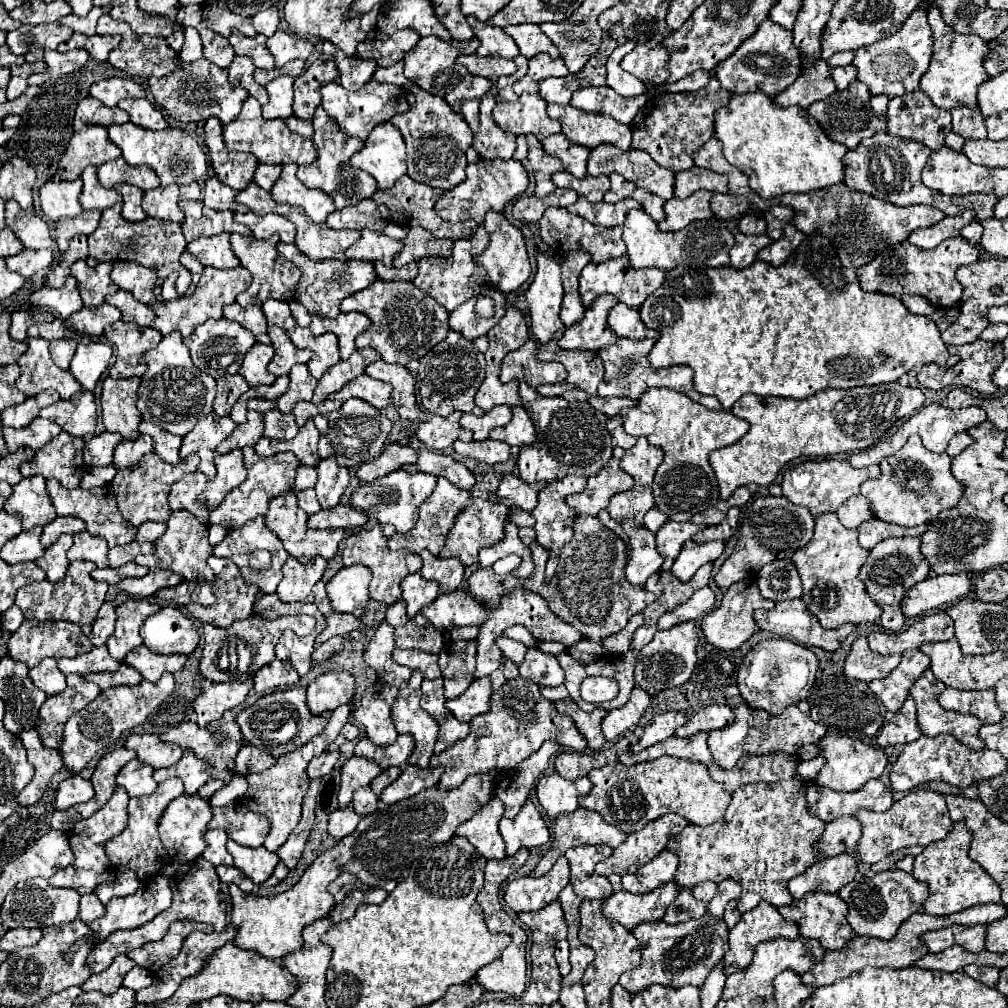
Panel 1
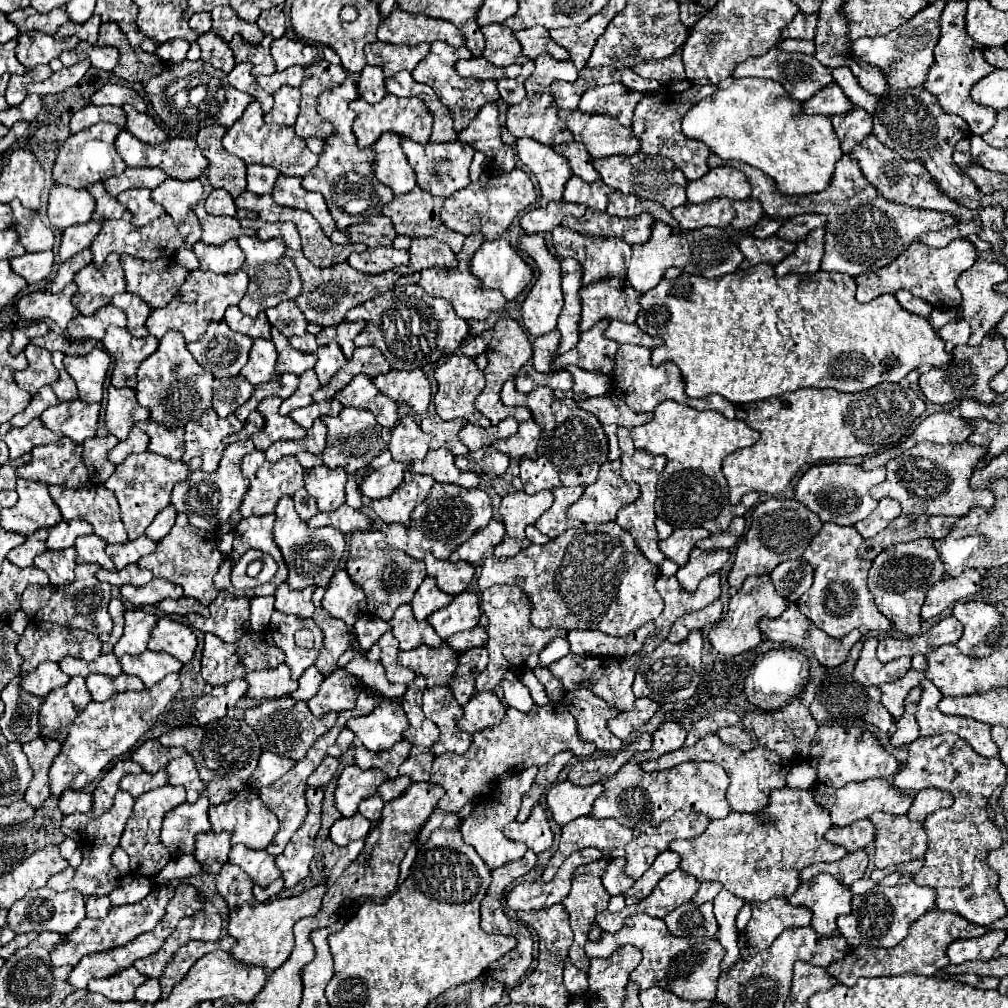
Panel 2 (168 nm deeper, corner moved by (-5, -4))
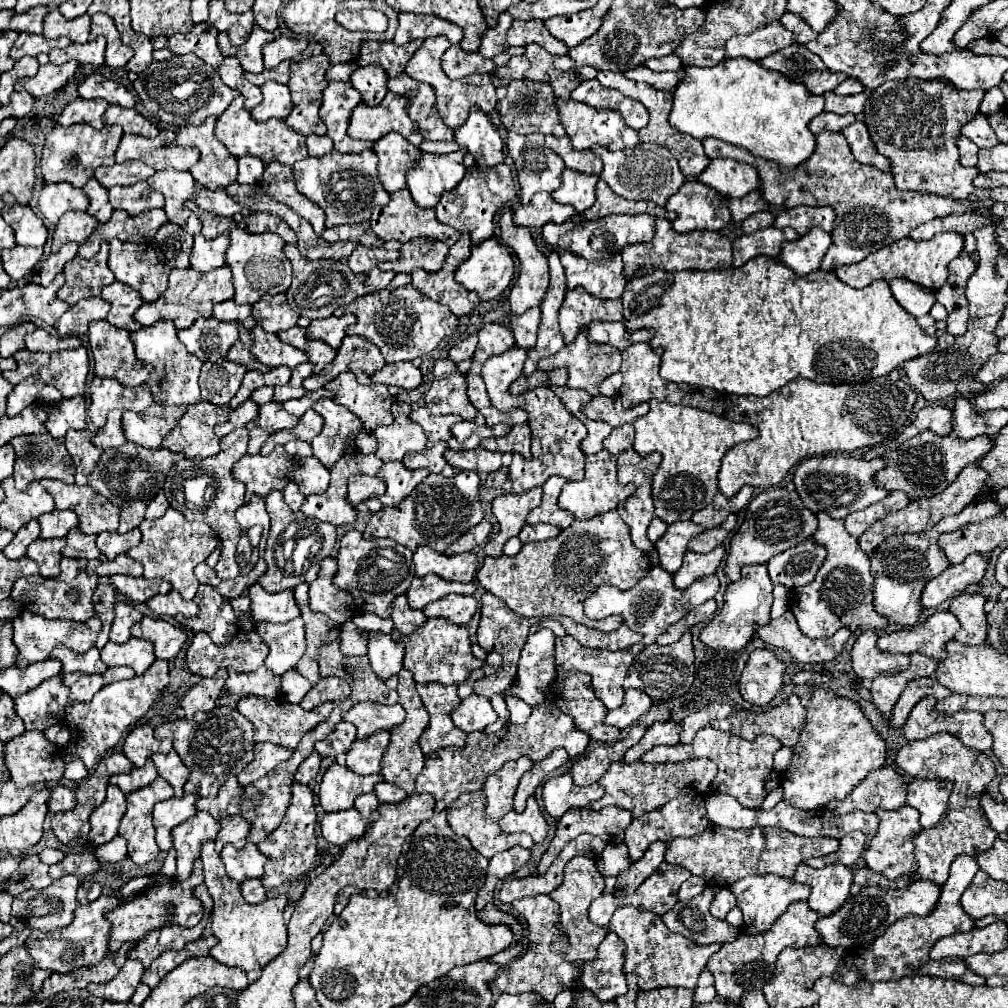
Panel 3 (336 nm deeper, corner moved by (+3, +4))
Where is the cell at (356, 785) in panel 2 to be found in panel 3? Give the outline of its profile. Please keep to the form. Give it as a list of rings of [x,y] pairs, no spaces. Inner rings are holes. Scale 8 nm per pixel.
[[[332,763],[320,783],[318,799],[324,811],[344,811],[354,807],[354,799],[358,795],[370,793],[374,785],[382,781],[382,775],[358,775],[344,765]]]

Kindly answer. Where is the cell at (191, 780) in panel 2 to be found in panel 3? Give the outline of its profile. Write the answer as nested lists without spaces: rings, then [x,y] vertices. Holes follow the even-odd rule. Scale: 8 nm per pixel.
[[[170,751],[168,755],[156,753],[156,755],[152,755],[152,761],[158,769],[158,775],[164,777],[172,785],[174,797],[182,797],[184,795],[182,785],[188,781],[188,767],[182,763],[178,753],[176,751]]]

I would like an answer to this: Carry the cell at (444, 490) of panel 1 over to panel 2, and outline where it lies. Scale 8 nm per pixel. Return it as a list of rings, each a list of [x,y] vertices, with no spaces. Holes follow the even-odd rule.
[[[436,483],[430,495],[412,513],[410,529],[402,525],[390,525],[386,529],[386,539],[382,541],[382,547],[400,549],[414,559],[424,559],[428,551],[432,551],[434,557],[438,559],[448,559],[456,547],[468,541],[472,533],[486,527],[490,519],[492,519],[492,501],[486,491]]]

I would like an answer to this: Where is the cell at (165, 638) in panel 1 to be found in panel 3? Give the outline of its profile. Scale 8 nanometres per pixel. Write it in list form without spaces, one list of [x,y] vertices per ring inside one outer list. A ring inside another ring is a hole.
[[[144,617],[132,627],[132,637],[146,639],[154,645],[156,659],[172,659],[178,655],[186,643],[186,633],[180,627],[174,627],[162,619]]]

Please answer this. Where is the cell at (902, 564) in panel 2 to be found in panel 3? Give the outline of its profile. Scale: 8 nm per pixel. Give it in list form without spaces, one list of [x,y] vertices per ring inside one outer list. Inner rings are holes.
[[[992,499],[986,501],[974,501],[960,515],[946,517],[940,523],[936,523],[932,529],[916,533],[916,535],[894,535],[886,539],[872,555],[872,577],[874,577],[874,611],[882,617],[886,617],[890,623],[898,623],[902,627],[912,627],[918,623],[920,613],[922,613],[922,603],[920,595],[924,585],[940,575],[944,569],[950,567],[950,561],[946,559],[944,551],[938,547],[938,537],[942,533],[954,531],[962,525],[968,523],[980,523],[988,517],[994,517],[1002,511],[1004,507]]]

